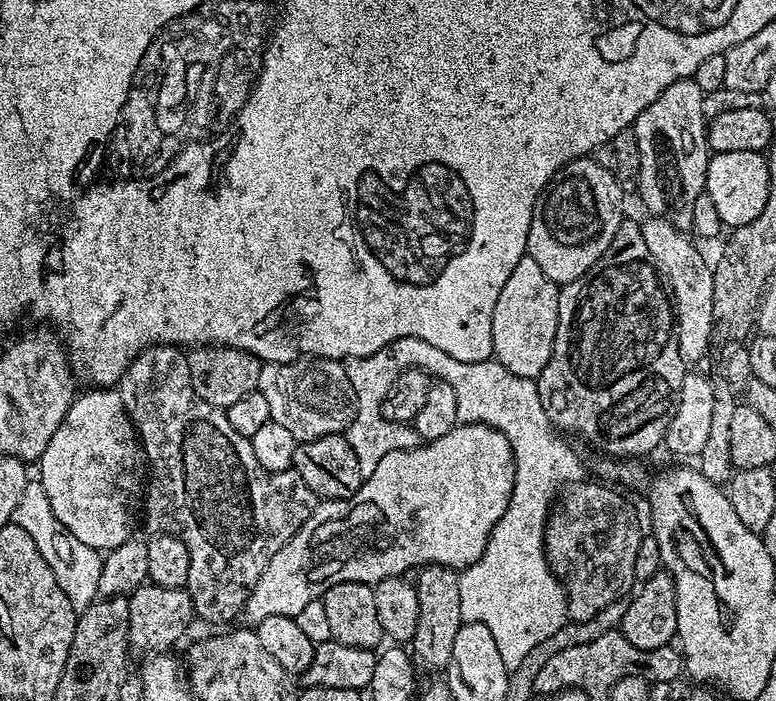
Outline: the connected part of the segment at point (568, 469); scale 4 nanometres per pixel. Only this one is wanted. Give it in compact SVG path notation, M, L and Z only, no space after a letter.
M398 338L394 342L390 342L390 346L382 346L382 350L378 350L369 356L358 356L356 360L349 360L346 364L348 377L350 378L350 386L354 386L354 394L356 395L356 413L354 414L354 422L347 430L348 441L350 446L356 444L354 454L360 452L358 464L364 464L364 404L368 404L368 388L384 388L384 384L388 384L388 380L392 380L392 376L398 378L398 374L405 368L420 368L423 372L427 372L429 376L436 380L445 380L450 386L454 386L454 390L460 396L460 419L462 424L489 424L492 428L498 429L502 434L506 434L506 438L510 442L510 446L516 455L516 466L518 469L518 479L510 502L506 506L506 514L504 519L498 522L498 526L494 526L491 538L488 539L488 548L482 550L482 558L478 558L478 562L474 562L468 568L460 572L460 585L458 590L462 597L462 618L466 624L470 622L482 622L482 626L490 626L490 630L494 634L494 643L498 646L498 654L502 657L502 662L507 668L514 669L522 663L522 658L526 658L526 654L530 654L530 650L534 650L534 646L538 646L538 642L546 642L546 638L550 638L550 634L558 634L558 630L562 630L562 626L568 620L568 596L564 593L564 587L560 584L559 578L550 570L550 566L546 562L546 554L544 553L544 525L547 524L550 515L550 509L554 504L554 497L557 495L561 486L567 485L569 482L580 482L585 479L584 468L580 465L580 456L567 444L564 440L559 440L557 429L552 427L550 418L546 418L546 410L542 410L542 398L538 398L538 390L536 382L533 378L522 378L518 374L510 374L510 370L506 370L506 366L502 366L496 359L483 360L482 362L458 362L458 358L450 358L450 354L442 354L442 350L438 350L438 346L430 346L430 342L422 342L422 338Z

